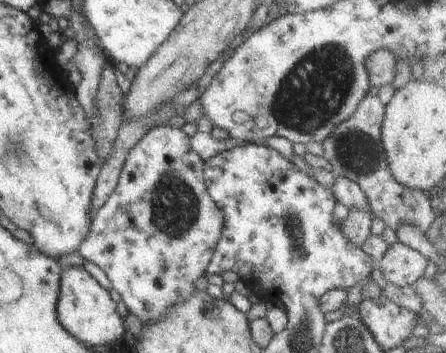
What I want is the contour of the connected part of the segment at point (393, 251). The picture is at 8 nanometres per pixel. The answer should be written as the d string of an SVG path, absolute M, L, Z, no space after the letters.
M395 243L377 260L377 265L389 284L403 288L413 286L424 277L428 261L420 252L404 244Z

